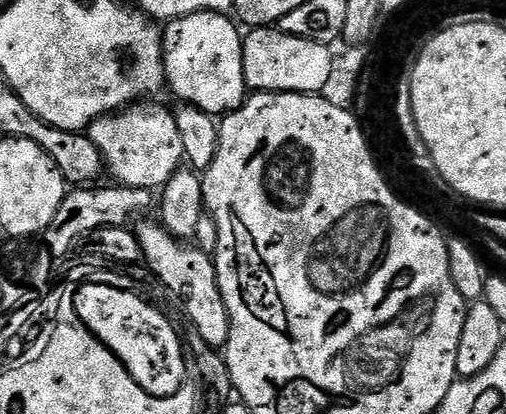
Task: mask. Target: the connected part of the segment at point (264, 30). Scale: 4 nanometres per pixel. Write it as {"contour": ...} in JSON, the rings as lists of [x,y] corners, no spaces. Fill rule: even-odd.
{"contour":[[[253,27],[244,34],[243,71],[248,88],[263,93],[320,94],[330,78],[334,54],[328,44],[281,32],[277,27]]]}

